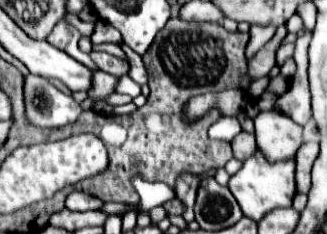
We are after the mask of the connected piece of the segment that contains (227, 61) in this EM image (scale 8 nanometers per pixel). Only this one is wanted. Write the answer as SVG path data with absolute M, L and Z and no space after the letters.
M171 17L143 55L143 63L151 79L147 103L129 115L125 143L121 147L109 147L109 169L81 181L81 191L99 197L103 203L139 203L139 195L131 185L135 175L145 181L165 181L169 187L175 187L175 179L183 171L205 173L209 169L225 167L233 157L231 145L209 139L209 113L197 123L187 125L181 119L181 109L189 97L207 91L249 89L251 79L247 75L245 57L247 41L249 33L229 33L219 23L187 23Z

